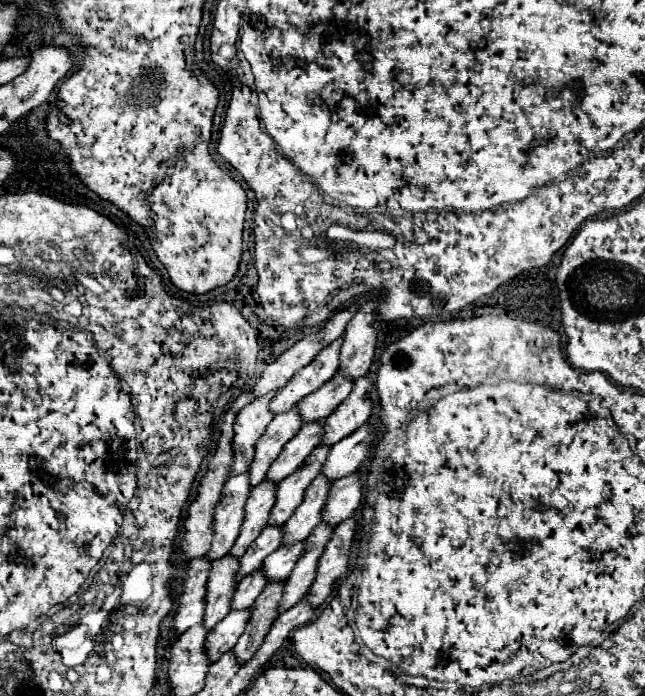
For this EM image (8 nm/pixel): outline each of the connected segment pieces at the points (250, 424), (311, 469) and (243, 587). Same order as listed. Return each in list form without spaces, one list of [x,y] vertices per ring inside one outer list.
[[[268,392],[254,402],[250,402],[244,410],[240,410],[236,424],[234,424],[234,454],[236,462],[232,468],[232,474],[246,472],[254,460],[256,442],[264,434],[266,426],[272,422],[274,414],[270,410],[270,402],[276,396],[276,392]]]
[[[318,446],[316,450],[310,452],[306,462],[296,472],[280,480],[276,492],[276,504],[272,508],[272,516],[268,524],[284,524],[284,520],[288,520],[294,514],[298,504],[302,502],[306,488],[320,474],[328,454],[330,454],[330,446]]]
[[[258,568],[250,574],[246,574],[236,590],[236,600],[232,600],[232,610],[242,610],[242,608],[250,608],[254,604],[254,600],[260,596],[260,592],[264,590],[264,586],[268,584],[268,578],[264,576],[264,570]]]

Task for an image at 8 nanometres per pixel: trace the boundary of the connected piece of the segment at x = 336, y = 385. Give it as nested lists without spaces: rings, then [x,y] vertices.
[[[338,370],[332,380],[328,380],[322,388],[314,390],[312,394],[308,394],[302,402],[300,402],[300,414],[306,422],[314,422],[314,420],[322,420],[328,418],[334,408],[344,402],[344,398],[352,392],[354,388],[354,380],[344,376],[342,370]]]

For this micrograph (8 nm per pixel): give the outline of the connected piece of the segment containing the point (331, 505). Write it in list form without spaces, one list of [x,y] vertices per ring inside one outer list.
[[[352,472],[340,480],[336,480],[330,488],[330,496],[328,496],[328,504],[322,512],[324,522],[338,526],[342,520],[350,518],[354,514],[354,510],[360,506],[362,502],[362,482],[360,482],[360,472]]]

